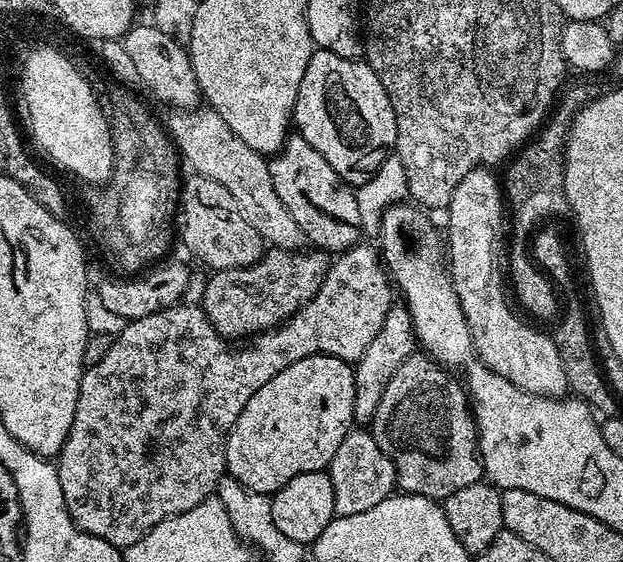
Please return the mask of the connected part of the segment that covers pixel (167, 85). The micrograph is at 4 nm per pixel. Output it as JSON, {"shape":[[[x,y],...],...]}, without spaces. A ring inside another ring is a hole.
{"shape":[[[135,24],[120,40],[135,64],[139,83],[143,87],[146,85],[164,105],[174,106],[170,108],[178,112],[190,112],[199,105],[200,91],[196,72],[190,63],[190,51],[183,43],[160,32],[153,24]]]}

